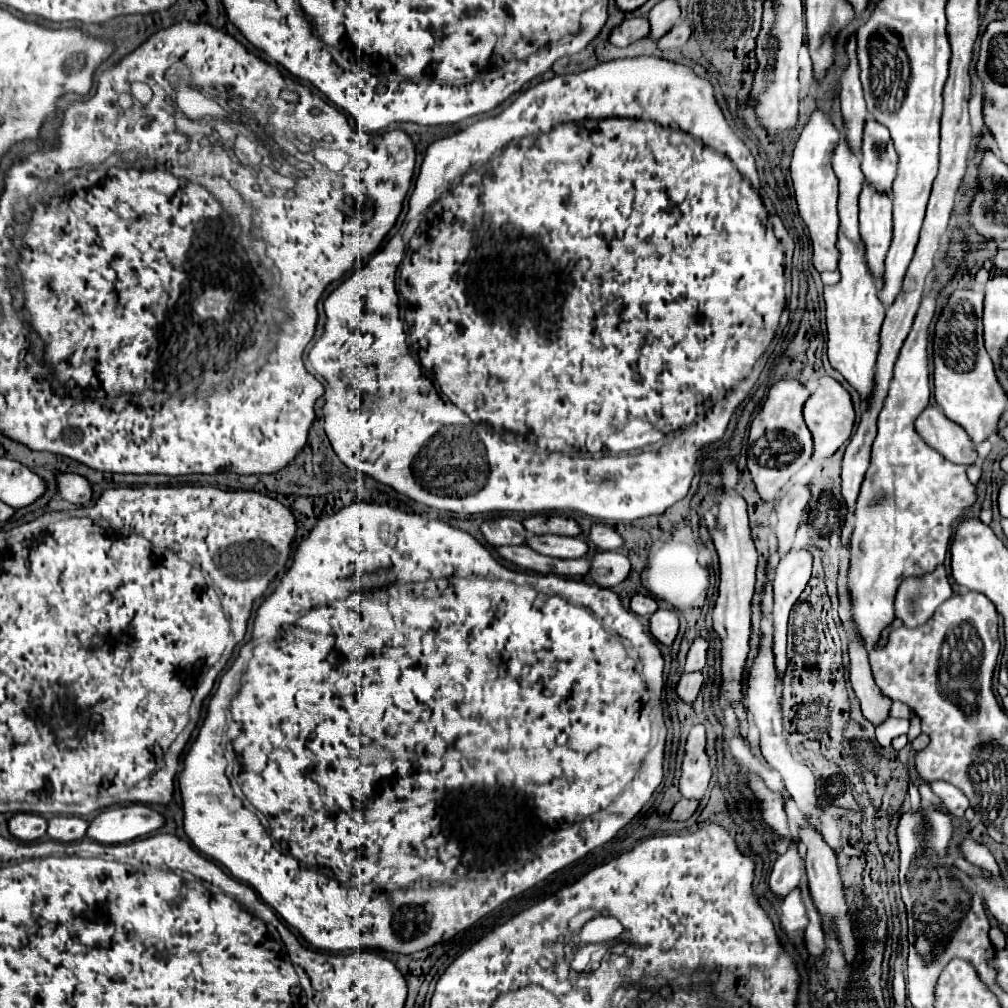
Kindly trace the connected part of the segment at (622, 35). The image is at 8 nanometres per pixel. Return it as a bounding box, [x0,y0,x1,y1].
[609,15,649,47]

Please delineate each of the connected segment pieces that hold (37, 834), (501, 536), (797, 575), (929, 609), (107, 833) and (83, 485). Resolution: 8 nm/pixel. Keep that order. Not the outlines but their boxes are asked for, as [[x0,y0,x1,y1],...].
[[9,813,47,841],[481,517,529,547],[773,549,813,683],[895,565,953,629],[87,803,165,845],[57,473,93,505]]

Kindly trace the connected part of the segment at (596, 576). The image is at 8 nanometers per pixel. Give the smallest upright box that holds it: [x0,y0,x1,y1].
[591,551,631,587]

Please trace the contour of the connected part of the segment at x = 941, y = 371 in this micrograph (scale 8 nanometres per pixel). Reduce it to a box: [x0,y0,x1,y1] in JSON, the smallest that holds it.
[933,289,1007,443]

